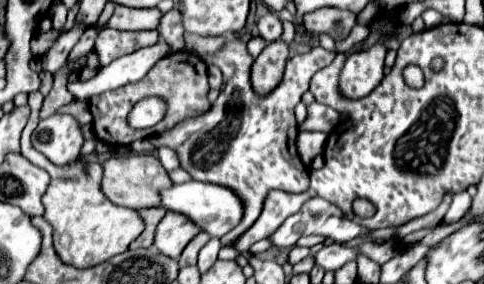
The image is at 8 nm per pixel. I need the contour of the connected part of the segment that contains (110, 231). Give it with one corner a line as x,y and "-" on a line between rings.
40,92
28,94
30,118
22,130
22,156
28,158
32,164
44,168
52,178
42,202
46,208
44,218
54,228
54,248
66,264
72,264
76,268
88,268
88,266
102,264
110,260
112,256
128,250
130,242
134,242
136,236
140,236
140,232
144,230
144,220
138,214
138,210
116,206
104,196
100,188
100,180
104,172
102,164
98,162
84,164
82,160
76,160
66,166
56,166
46,156
42,156
38,150
34,150
30,142
30,134
38,126
38,112
42,106
42,98
44,96

